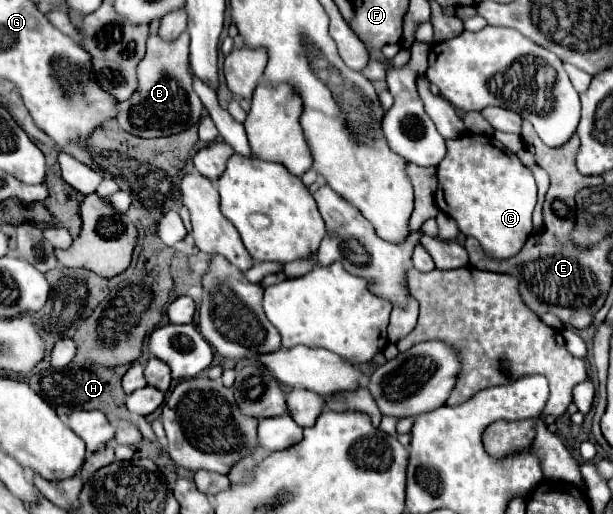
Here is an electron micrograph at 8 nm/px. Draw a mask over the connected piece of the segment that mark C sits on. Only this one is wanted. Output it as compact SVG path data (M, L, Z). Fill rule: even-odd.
M464 135L446 141L446 157L438 165L435 202L456 221L458 231L478 239L490 257L508 259L522 249L532 233L536 183L514 153L506 153L494 141L484 141L484 135Z

